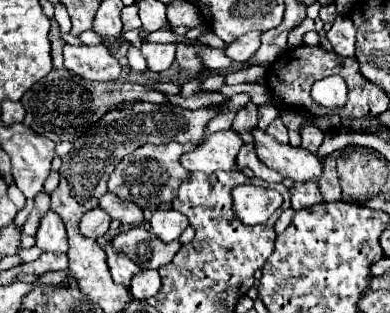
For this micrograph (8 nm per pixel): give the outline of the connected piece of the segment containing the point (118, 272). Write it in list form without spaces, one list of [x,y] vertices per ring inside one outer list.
[[[105,241],[101,247],[107,253],[107,265],[109,265],[109,271],[111,271],[113,281],[115,283],[121,283],[121,285],[129,285],[131,277],[141,271],[139,265],[135,265],[127,255],[115,251],[113,245],[111,245],[111,241]]]

